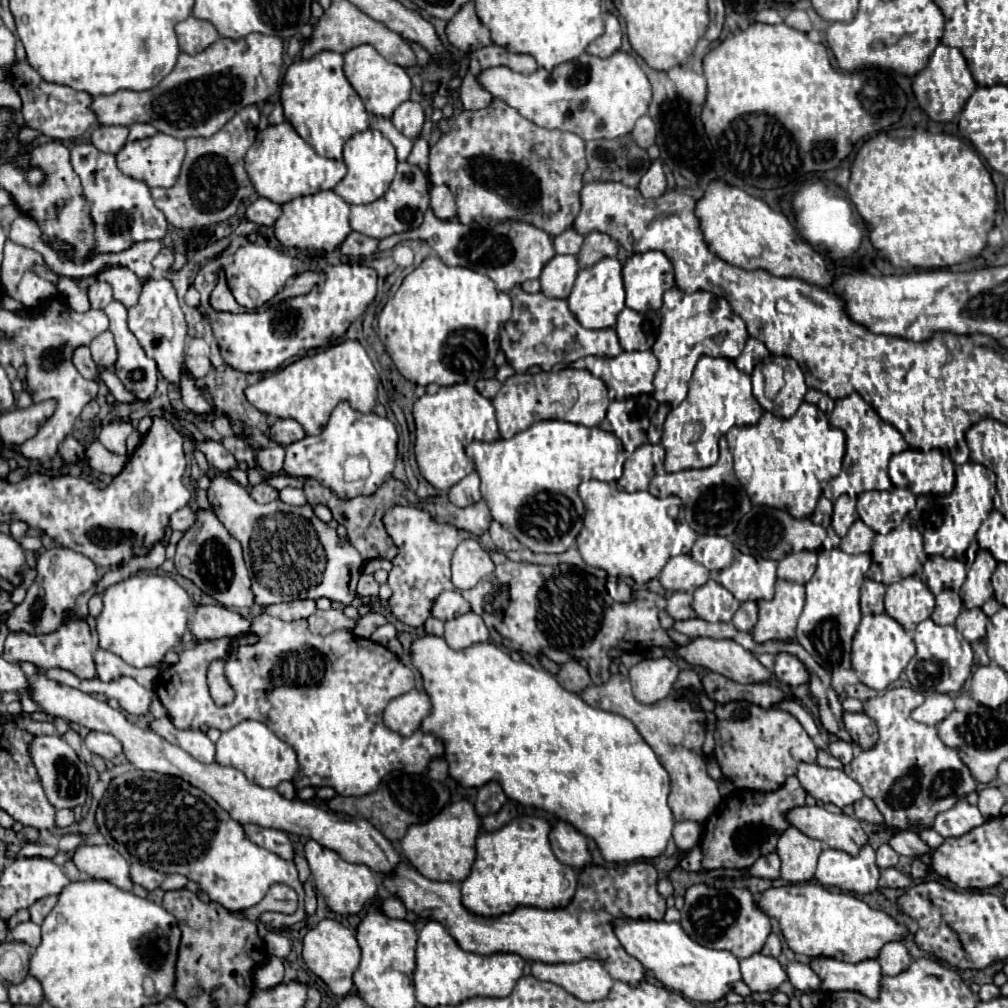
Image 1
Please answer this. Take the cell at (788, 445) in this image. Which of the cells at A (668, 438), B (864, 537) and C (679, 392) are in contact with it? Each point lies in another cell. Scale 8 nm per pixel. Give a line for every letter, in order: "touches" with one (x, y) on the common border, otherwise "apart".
A: touches (745, 425)
B: apart
C: apart

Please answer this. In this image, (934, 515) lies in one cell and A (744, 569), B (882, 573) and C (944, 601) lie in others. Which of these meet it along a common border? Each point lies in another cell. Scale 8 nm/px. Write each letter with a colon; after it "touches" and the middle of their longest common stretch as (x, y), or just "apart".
A: apart
B: touches (921, 537)
C: apart

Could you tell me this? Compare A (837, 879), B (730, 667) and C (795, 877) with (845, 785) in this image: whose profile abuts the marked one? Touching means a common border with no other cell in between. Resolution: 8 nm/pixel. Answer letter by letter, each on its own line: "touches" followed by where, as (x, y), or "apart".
A: apart
B: apart
C: apart

